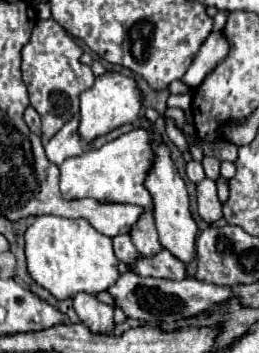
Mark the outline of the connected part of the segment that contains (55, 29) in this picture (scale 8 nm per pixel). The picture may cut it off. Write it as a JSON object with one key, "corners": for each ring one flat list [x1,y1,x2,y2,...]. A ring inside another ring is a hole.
{"corners":[[42,19,34,25,30,41,22,49,22,79,28,87,30,105,42,117,42,137,50,139,70,119,78,115,78,97,94,85,94,73,80,63,82,49,74,37,54,19]]}

